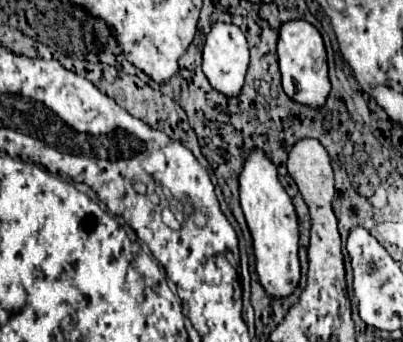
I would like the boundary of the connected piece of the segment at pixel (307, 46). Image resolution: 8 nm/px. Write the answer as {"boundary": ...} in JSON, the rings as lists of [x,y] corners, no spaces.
{"boundary":[[[303,19],[287,21],[279,29],[277,55],[279,55],[279,67],[281,67],[285,93],[293,101],[309,105],[309,107],[325,105],[331,83],[327,77],[327,55],[325,55],[321,33],[309,21],[303,21]]]}

